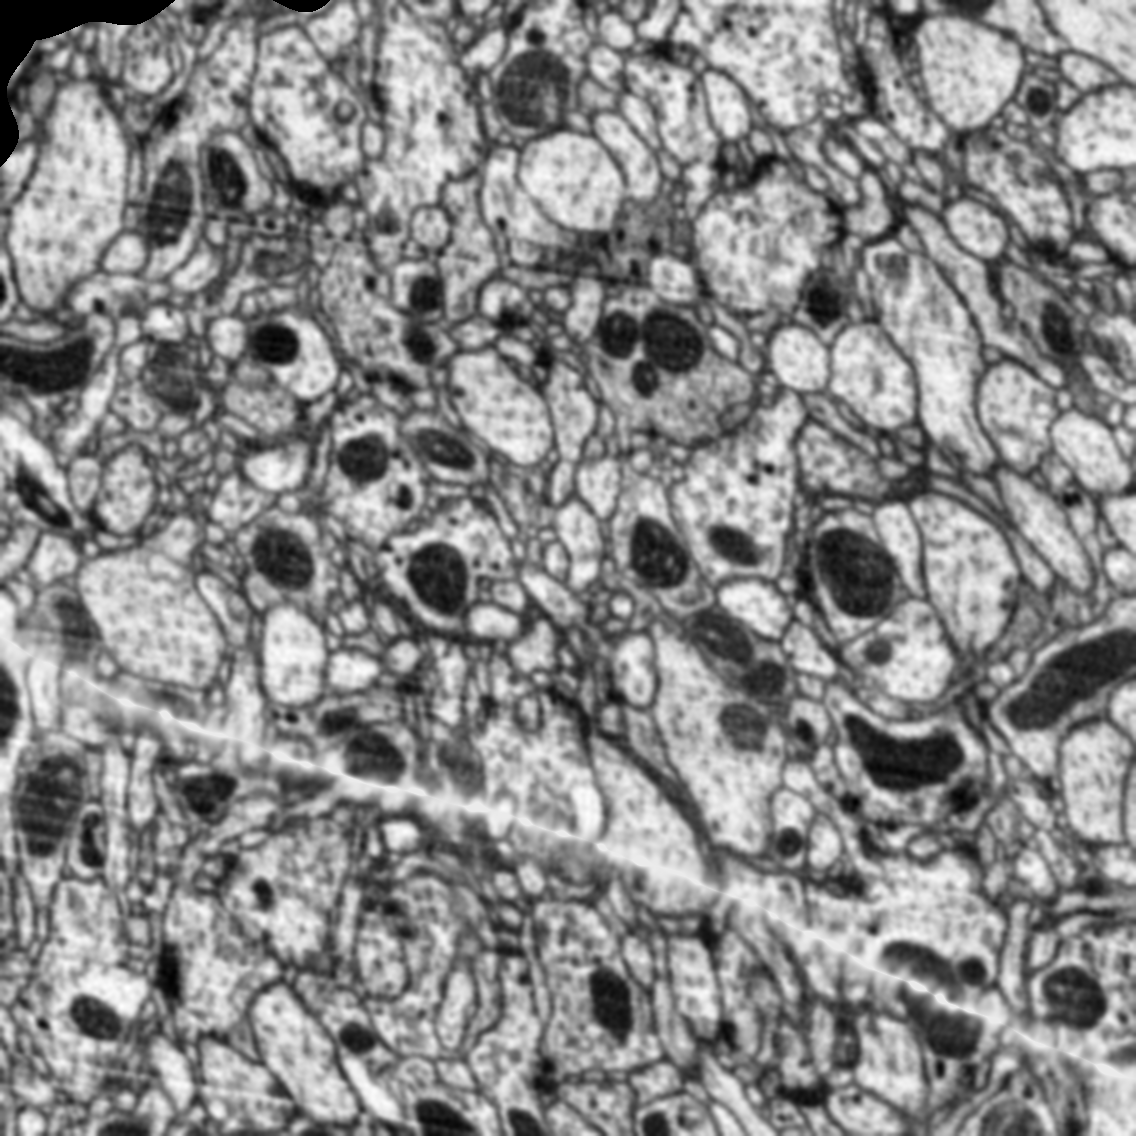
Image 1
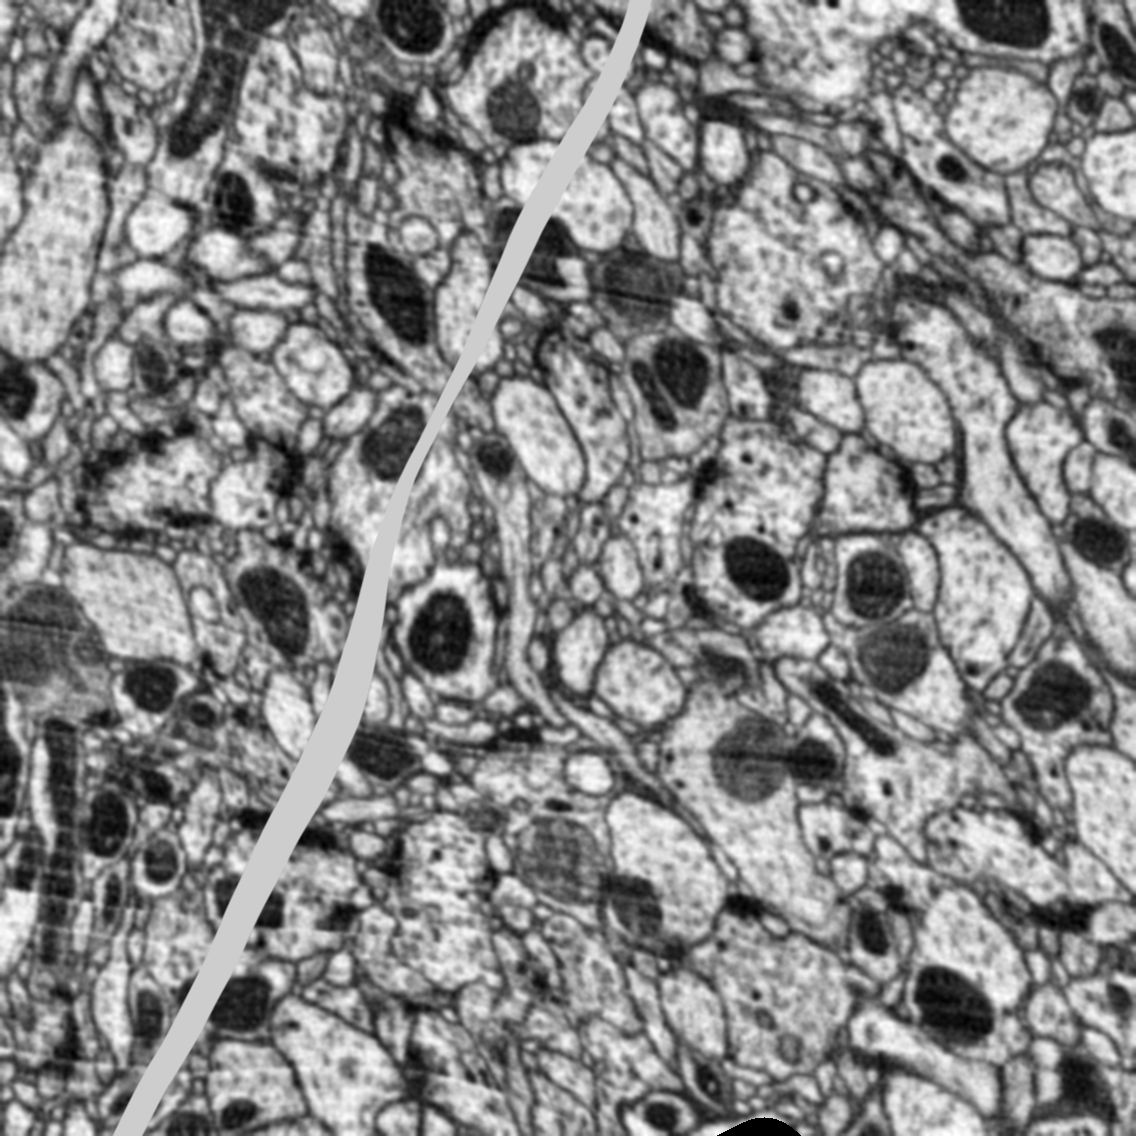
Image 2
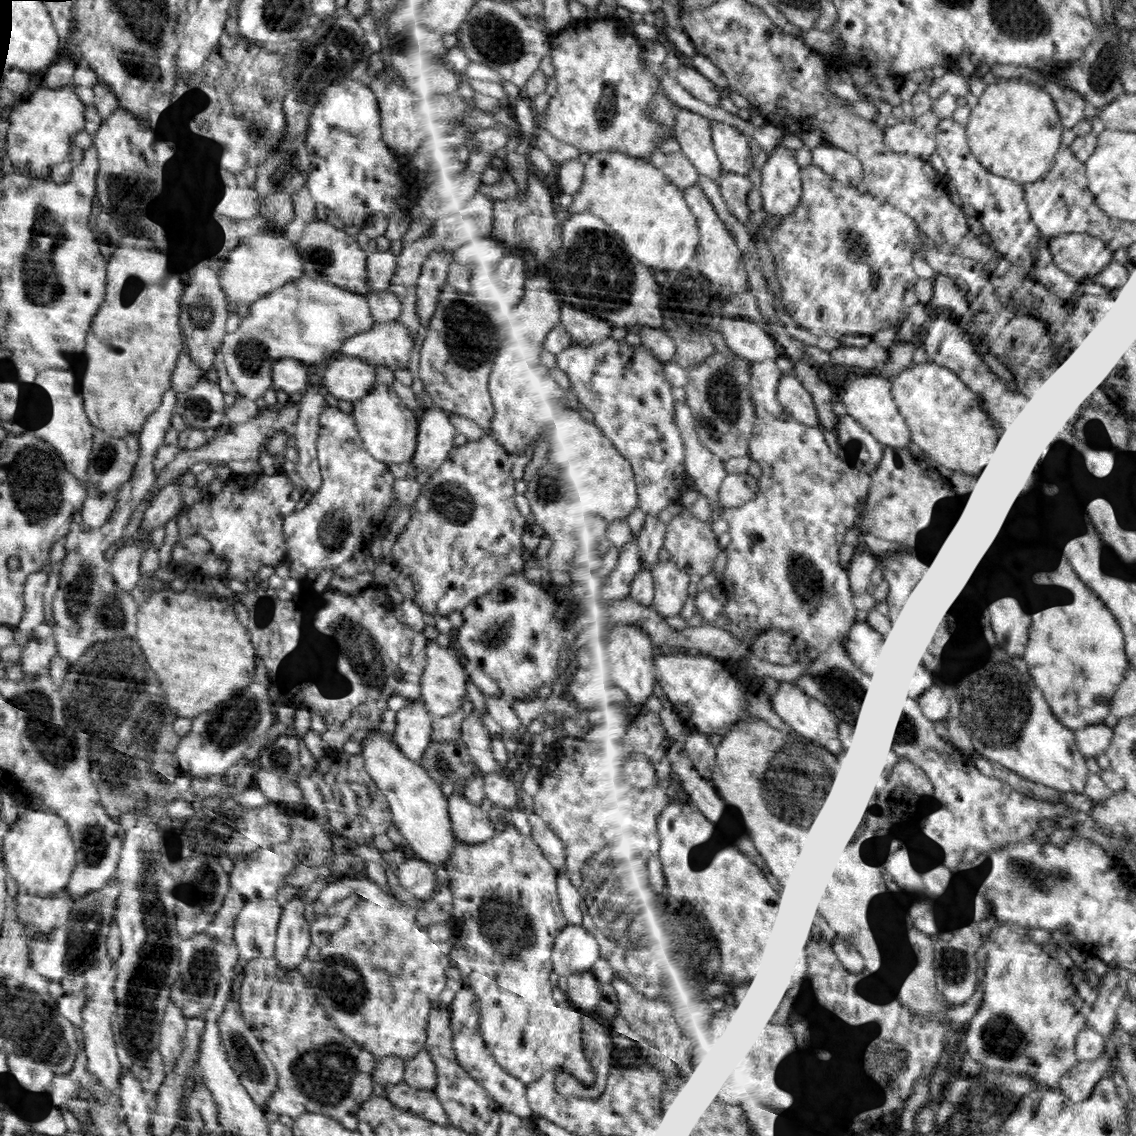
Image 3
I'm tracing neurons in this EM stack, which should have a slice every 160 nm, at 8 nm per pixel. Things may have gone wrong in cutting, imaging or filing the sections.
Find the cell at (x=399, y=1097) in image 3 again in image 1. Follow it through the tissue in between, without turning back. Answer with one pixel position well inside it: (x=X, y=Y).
(x=460, y=1129)

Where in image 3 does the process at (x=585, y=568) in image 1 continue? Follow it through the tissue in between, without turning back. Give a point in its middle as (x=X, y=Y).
(x=632, y=650)

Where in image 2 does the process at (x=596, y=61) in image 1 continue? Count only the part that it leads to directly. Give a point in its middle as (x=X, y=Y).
(x=622, y=110)

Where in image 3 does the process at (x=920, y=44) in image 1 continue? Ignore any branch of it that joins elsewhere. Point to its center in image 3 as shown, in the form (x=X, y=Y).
(x=1015, y=131)

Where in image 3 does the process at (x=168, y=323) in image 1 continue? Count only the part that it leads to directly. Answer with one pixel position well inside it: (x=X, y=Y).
(x=293, y=377)

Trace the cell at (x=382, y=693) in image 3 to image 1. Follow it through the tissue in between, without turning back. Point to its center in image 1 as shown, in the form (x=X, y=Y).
(x=285, y=563)

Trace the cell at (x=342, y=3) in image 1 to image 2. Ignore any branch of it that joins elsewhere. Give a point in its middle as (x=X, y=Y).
(x=316, y=50)

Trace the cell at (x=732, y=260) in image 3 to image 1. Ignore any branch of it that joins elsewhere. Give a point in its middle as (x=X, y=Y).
(x=643, y=176)

